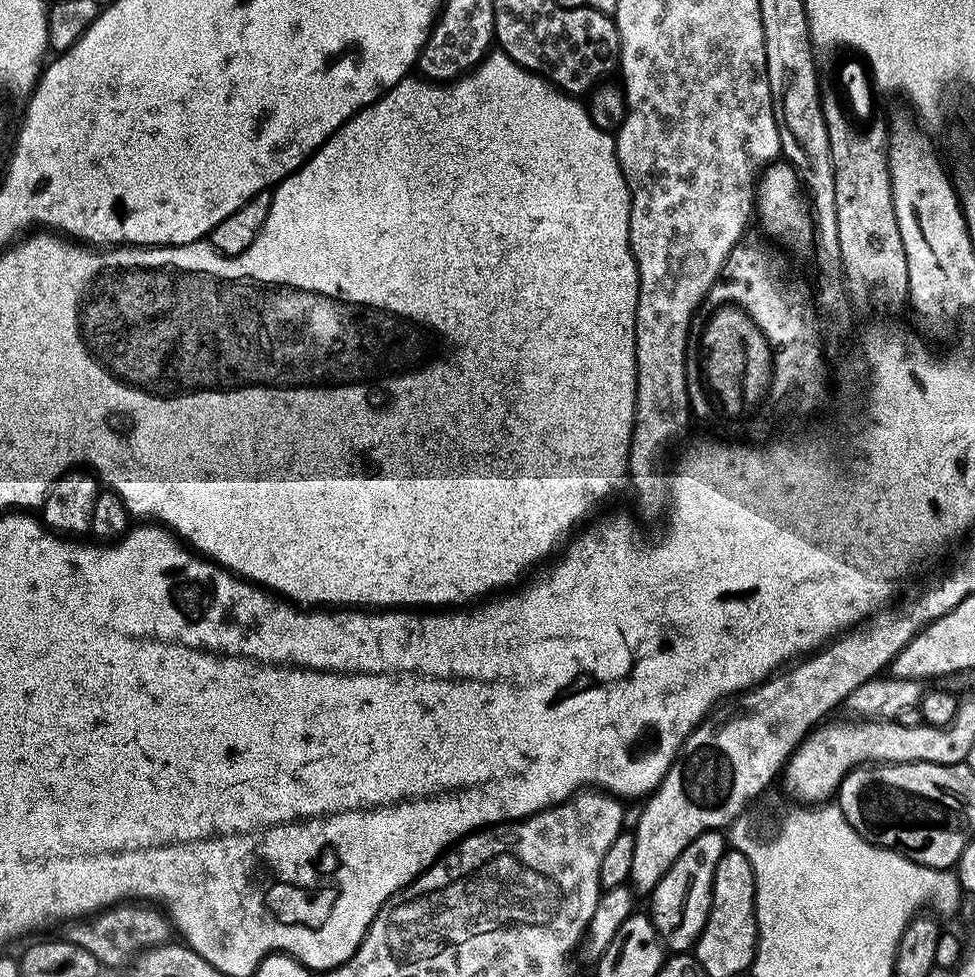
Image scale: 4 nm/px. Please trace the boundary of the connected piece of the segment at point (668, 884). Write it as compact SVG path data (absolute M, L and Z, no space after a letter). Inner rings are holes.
M723 831L707 832L695 840L674 862L674 866L662 878L662 882L652 891L650 915L656 933L665 949L672 954L688 954L695 949L700 936L706 930L710 918L712 899L714 898L714 874L718 874L718 862L722 862L724 853L730 844Z

